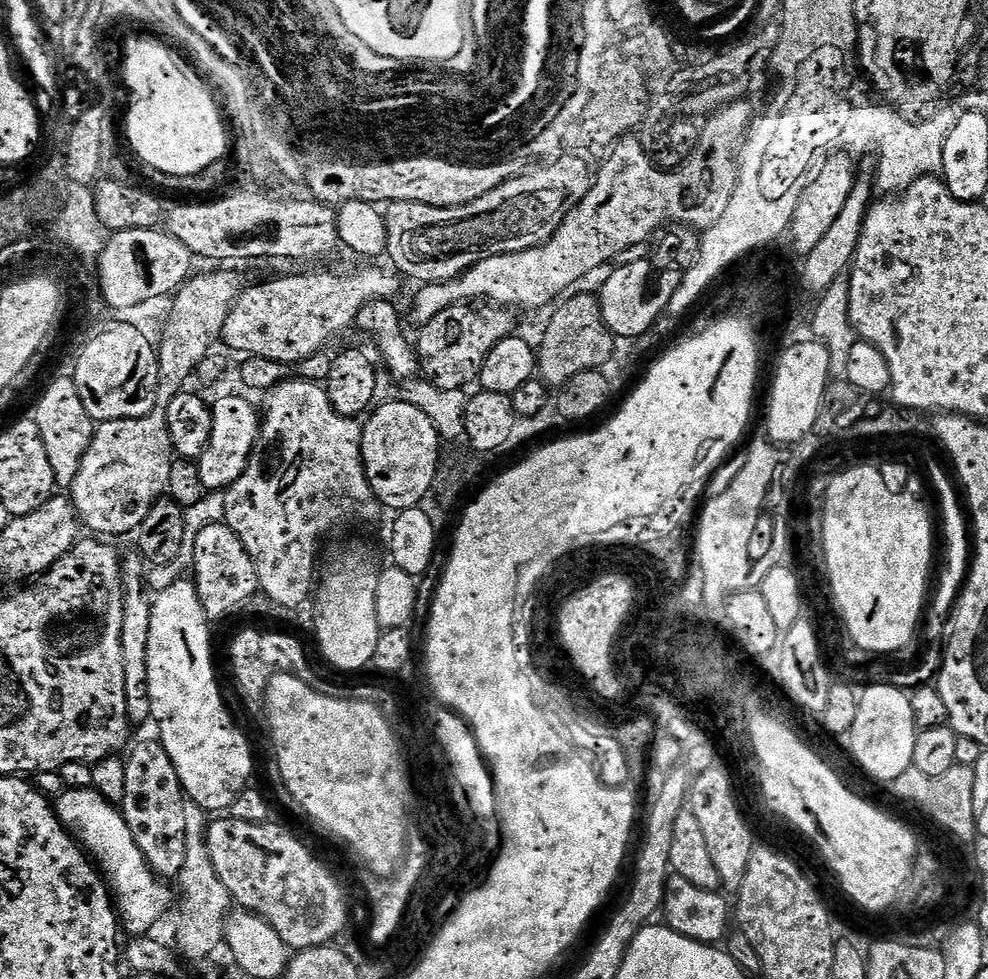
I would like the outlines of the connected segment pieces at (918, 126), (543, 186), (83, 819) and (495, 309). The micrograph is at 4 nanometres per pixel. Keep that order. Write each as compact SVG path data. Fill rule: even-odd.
M866 100L862 101L860 104L859 102L853 107L854 109L854 116L853 119L850 120L850 124L843 129L842 136L839 141L839 145L848 152L849 155L852 155L856 158L861 158L860 156L864 156L868 153L870 153L872 150L876 149L876 152L878 154L878 170L877 172L874 172L874 184L877 189L885 188L885 193L888 194L899 194L901 192L904 192L907 190L908 187L910 187L911 184L914 182L918 182L923 176L936 176L937 174L943 173L944 167L942 166L942 150L946 150L946 138L950 134L950 130L953 128L953 126L956 125L956 118L957 113L955 111L953 112L940 112L937 114L936 117L933 118L933 120L924 120L928 118L922 118L919 120L922 120L920 122L912 122L913 120L911 117L905 116L905 113L897 111L896 108L893 108L892 105L885 104L883 101L880 100L873 100L874 102L868 102Z
M579 155L564 156L544 169L536 168L533 172L521 171L520 175L502 182L490 194L482 194L474 202L466 202L464 206L439 208L425 204L389 203L386 208L388 224L387 259L392 259L397 273L409 276L412 280L420 280L424 284L441 284L443 280L452 280L461 276L468 268L473 268L486 258L494 258L498 254L521 252L527 248L536 248L544 244L556 233L558 226L565 220L568 213L586 198L592 188L594 179L593 169L588 169Z
M69 788L61 791L60 797L55 797L54 807L56 816L64 828L72 836L72 839L88 853L94 861L97 869L102 873L105 881L110 885L110 891L114 897L114 907L118 913L119 923L129 933L129 937L143 937L151 933L151 928L164 916L168 907L173 907L174 892L167 888L165 881L157 877L156 873L146 862L142 850L138 850L138 842L134 842L134 834L130 834L130 826L124 820L124 813L117 805L111 804L106 798L102 798L92 788Z
M472 302L455 304L442 310L442 314L438 314L438 318L430 318L430 322L426 322L419 329L420 337L415 337L414 340L416 358L420 362L423 379L442 390L467 389L468 384L475 385L479 381L480 371L490 350L494 350L494 346L498 342L502 342L507 336L511 336L517 331L516 316L515 311L504 306L497 306L491 302Z

